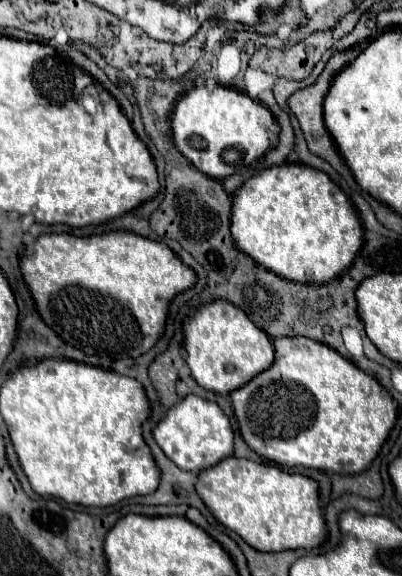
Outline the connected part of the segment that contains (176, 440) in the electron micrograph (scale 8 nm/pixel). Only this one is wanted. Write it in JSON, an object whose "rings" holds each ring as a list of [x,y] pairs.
{"rings":[[[188,394],[186,398],[180,398],[174,406],[170,406],[164,418],[154,426],[152,436],[156,444],[164,450],[164,454],[178,468],[188,472],[200,472],[208,466],[214,466],[216,462],[232,454],[234,444],[232,426],[222,408],[216,402],[204,400],[194,394]]]}

